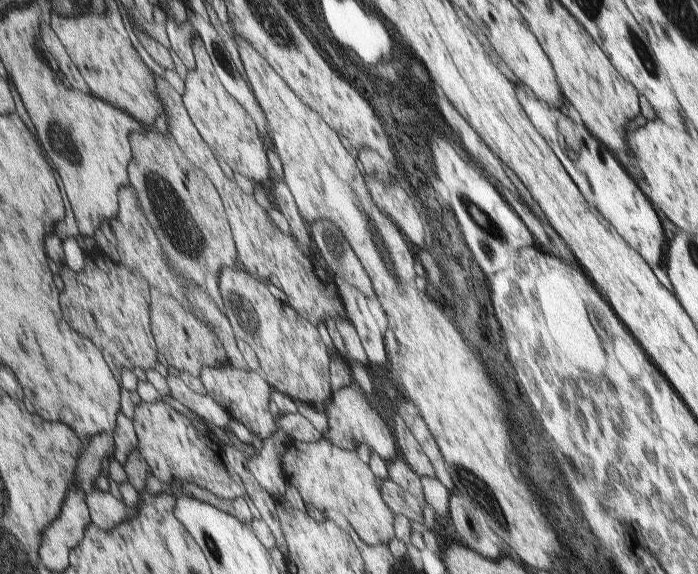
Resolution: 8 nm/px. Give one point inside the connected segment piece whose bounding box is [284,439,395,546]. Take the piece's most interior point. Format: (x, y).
(336, 482)

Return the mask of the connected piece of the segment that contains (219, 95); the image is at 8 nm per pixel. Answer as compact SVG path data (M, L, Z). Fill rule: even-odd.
M199 34L192 38L192 44L196 54L196 70L189 70L184 83L185 93L182 95L184 104L188 106L188 114L210 148L214 148L236 172L262 184L272 174L268 152L262 142L262 132L246 106L222 84L214 68L214 58L210 58Z

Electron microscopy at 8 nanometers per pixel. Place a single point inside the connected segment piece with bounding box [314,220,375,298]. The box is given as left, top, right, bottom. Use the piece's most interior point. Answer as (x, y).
(335, 249)

